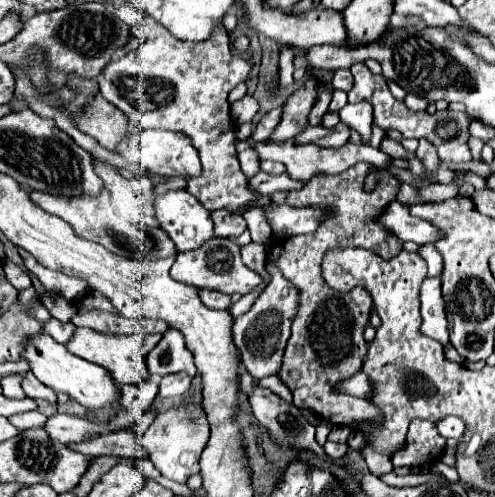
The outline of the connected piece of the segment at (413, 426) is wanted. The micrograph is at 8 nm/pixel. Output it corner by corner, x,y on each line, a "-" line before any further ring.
414,419
410,423
410,431
406,443
400,451
392,455
394,467
430,467
442,453
446,439
436,431
434,423

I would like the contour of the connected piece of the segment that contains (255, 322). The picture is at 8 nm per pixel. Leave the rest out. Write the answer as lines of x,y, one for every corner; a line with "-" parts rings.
270,241
266,245
268,249
268,263
266,269
270,273
270,283
268,287
258,295
258,299
254,301
252,309
248,313
244,313
242,317
238,317
234,321
234,343
240,351
242,363
248,369
248,373
254,379
262,379
262,377
270,377
270,375
278,375
278,369
282,365
282,357
284,357
284,347
286,341
290,337
290,325
292,325
292,317
296,315
296,301
298,301
298,291
294,289
294,285
290,281
286,281
282,277
282,273
274,267
274,259
280,253
276,243

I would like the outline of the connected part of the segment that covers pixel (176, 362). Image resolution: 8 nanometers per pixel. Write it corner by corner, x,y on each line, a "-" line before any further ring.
168,329
164,339
148,353
150,375
168,375
186,371
190,377
196,373
192,353
184,345
184,335
178,329

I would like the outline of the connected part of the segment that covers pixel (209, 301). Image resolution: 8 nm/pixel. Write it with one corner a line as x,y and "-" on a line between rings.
198,289
200,299
210,309
226,309
230,305
230,295
214,291
214,289

